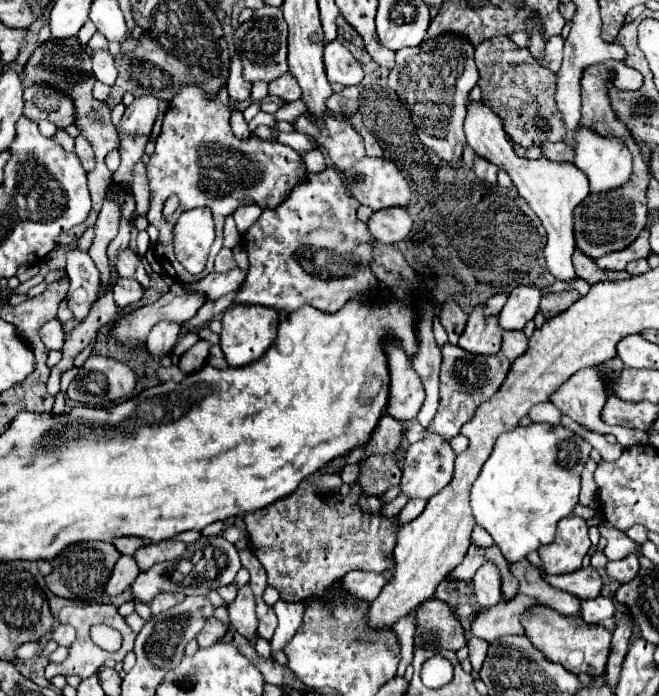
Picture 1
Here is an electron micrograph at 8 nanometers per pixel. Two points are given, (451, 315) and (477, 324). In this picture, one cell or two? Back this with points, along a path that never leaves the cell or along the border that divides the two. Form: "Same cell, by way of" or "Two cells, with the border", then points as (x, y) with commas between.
Two cells, with the border (458, 345), (460, 336), (464, 333), (468, 321), (468, 314)

